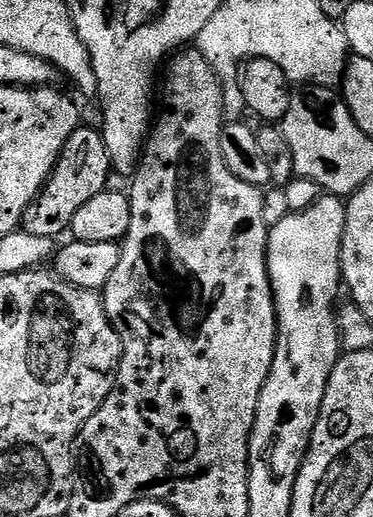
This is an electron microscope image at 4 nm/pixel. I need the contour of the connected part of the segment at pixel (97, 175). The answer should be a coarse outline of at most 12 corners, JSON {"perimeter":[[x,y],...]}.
{"perimeter":[[100,129],[65,142],[21,217],[31,236],[60,239],[75,212],[110,185]]}

